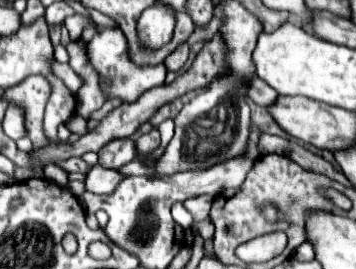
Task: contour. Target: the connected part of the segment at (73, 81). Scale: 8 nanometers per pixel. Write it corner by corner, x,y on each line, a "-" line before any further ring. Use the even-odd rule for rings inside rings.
54,62
54,74
58,74
58,78
62,78
66,82
66,86
70,86
70,90
74,90
74,94
80,90
80,86
84,84
84,80
68,66
68,64
58,64

